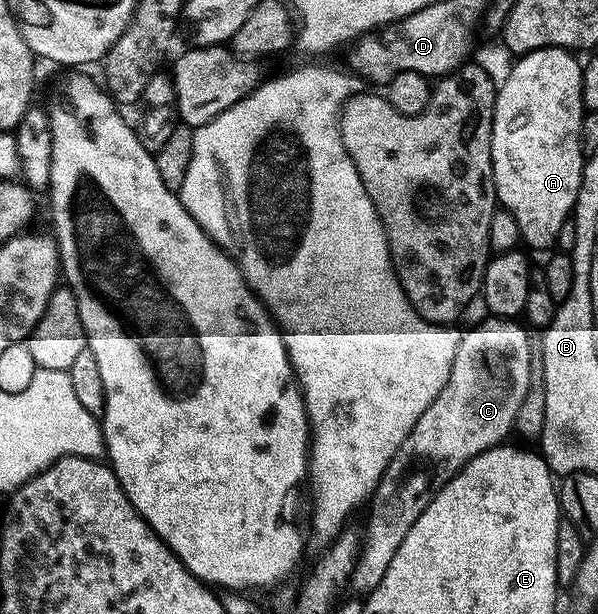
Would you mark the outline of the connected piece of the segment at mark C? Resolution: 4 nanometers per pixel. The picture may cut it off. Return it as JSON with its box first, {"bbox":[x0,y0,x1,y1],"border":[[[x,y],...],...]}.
{"bbox":[348,317,532,592],"border":[[[487,317],[487,322],[474,326],[470,331],[462,334],[460,344],[456,348],[456,360],[452,360],[452,372],[448,384],[424,408],[424,416],[416,420],[412,432],[400,444],[396,456],[388,464],[388,468],[382,473],[378,481],[378,487],[374,489],[369,499],[370,515],[364,525],[364,537],[362,550],[358,553],[358,563],[350,577],[348,586],[351,591],[363,590],[369,592],[375,590],[388,572],[388,564],[392,564],[392,556],[396,556],[396,548],[404,544],[404,536],[412,532],[412,524],[420,520],[420,512],[428,508],[428,504],[476,456],[480,456],[493,446],[503,445],[506,438],[515,429],[518,421],[518,413],[524,404],[526,394],[532,388],[530,382],[530,338],[526,335],[527,327],[521,321],[512,318]]]}

